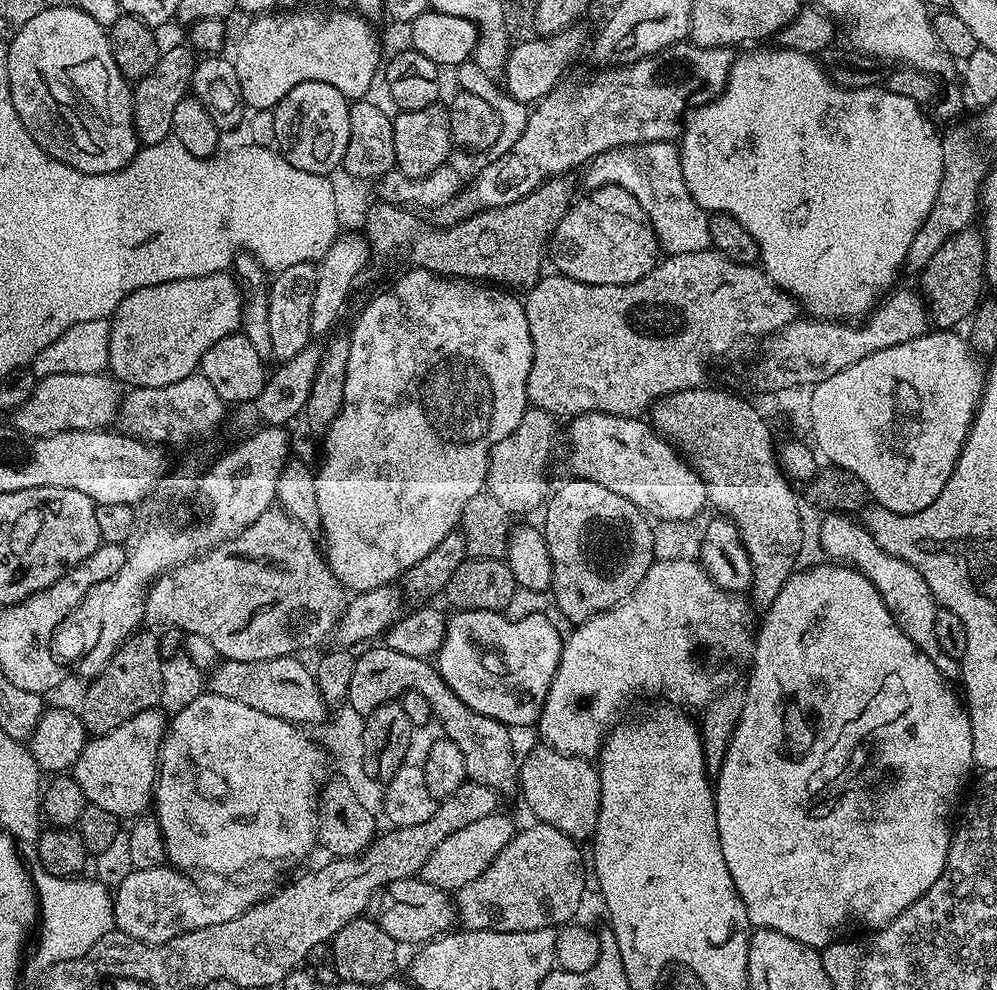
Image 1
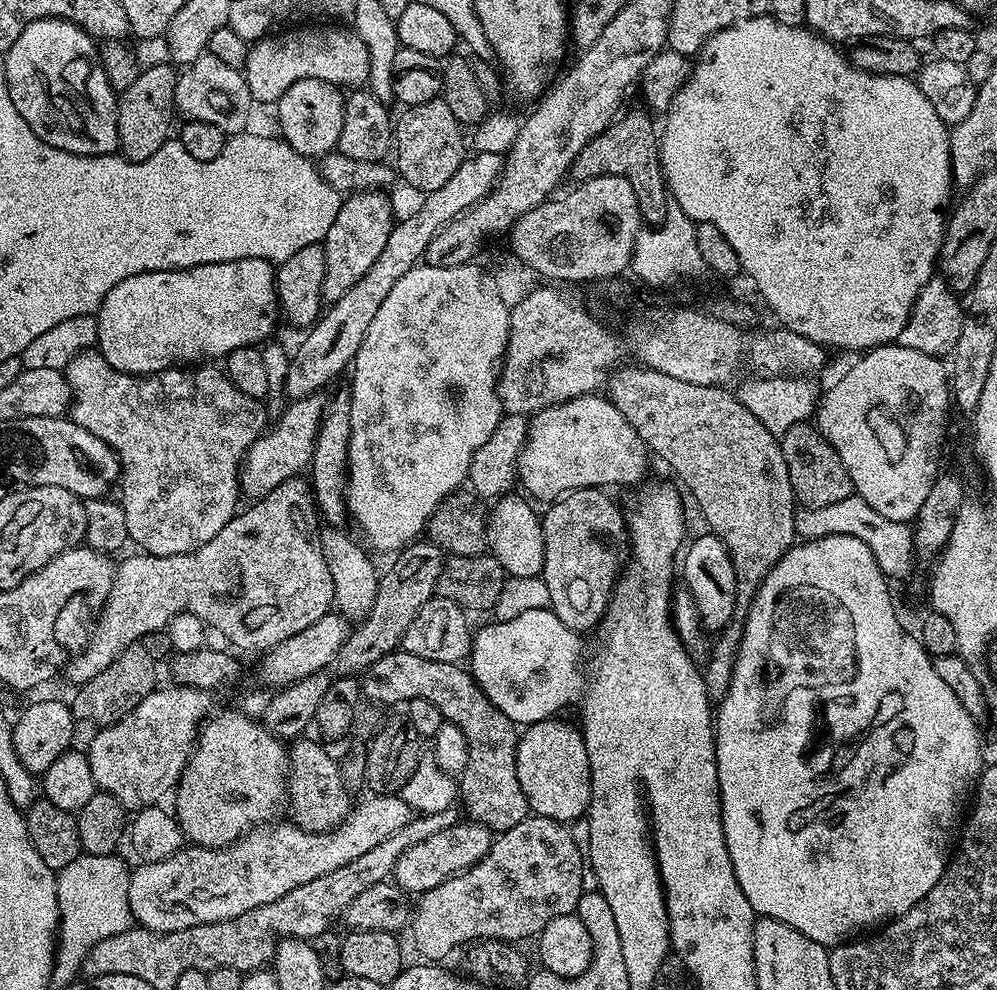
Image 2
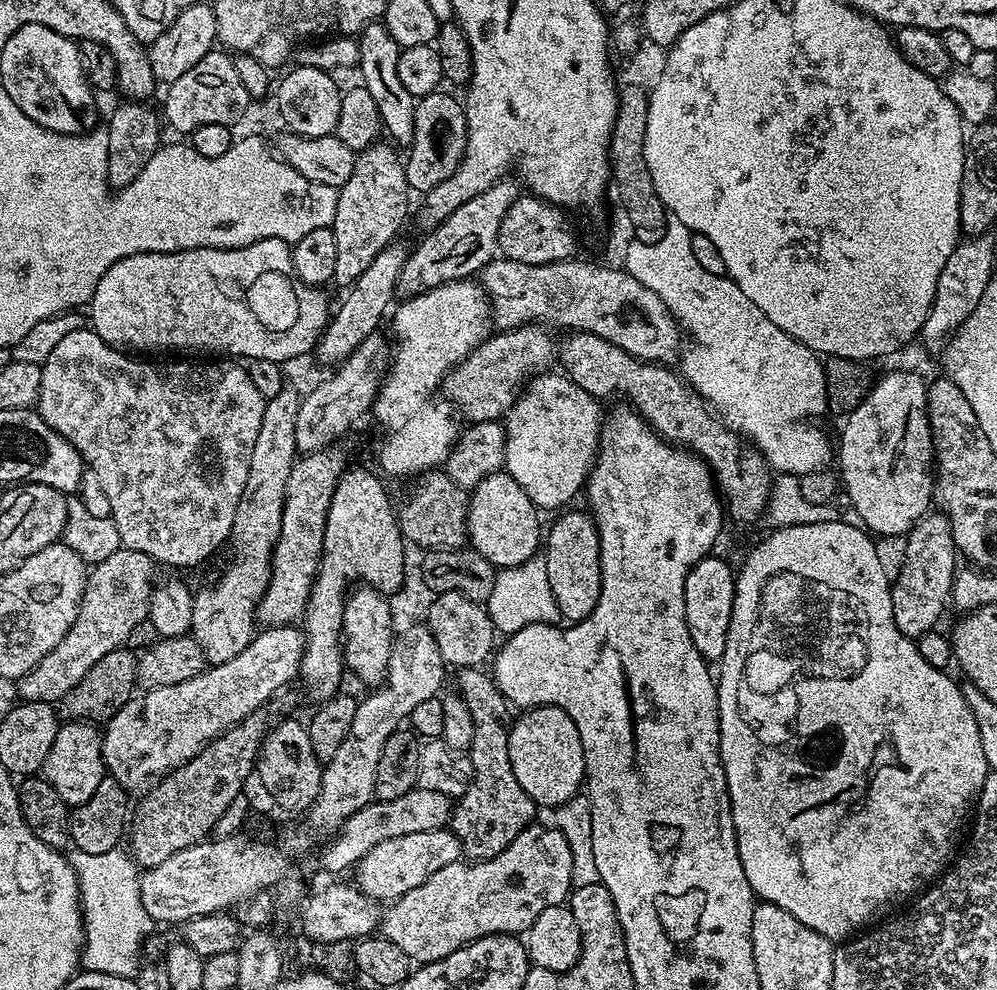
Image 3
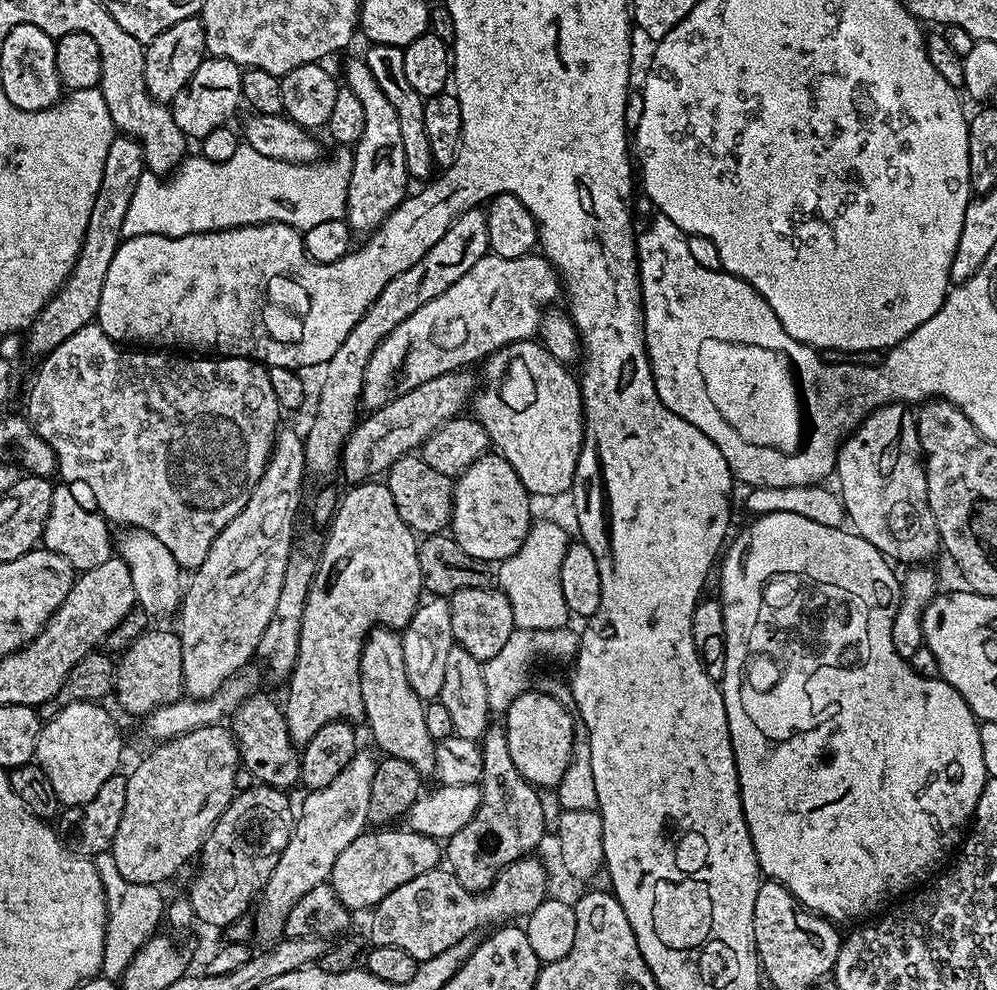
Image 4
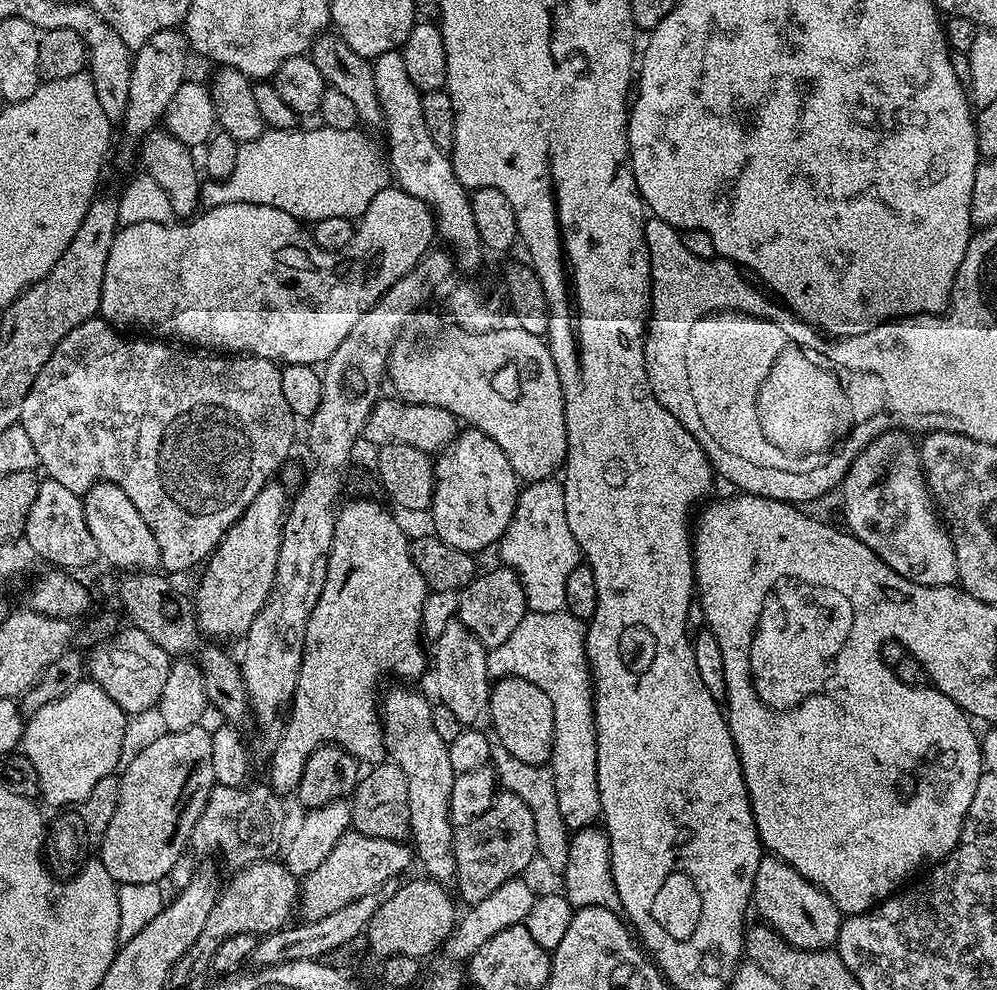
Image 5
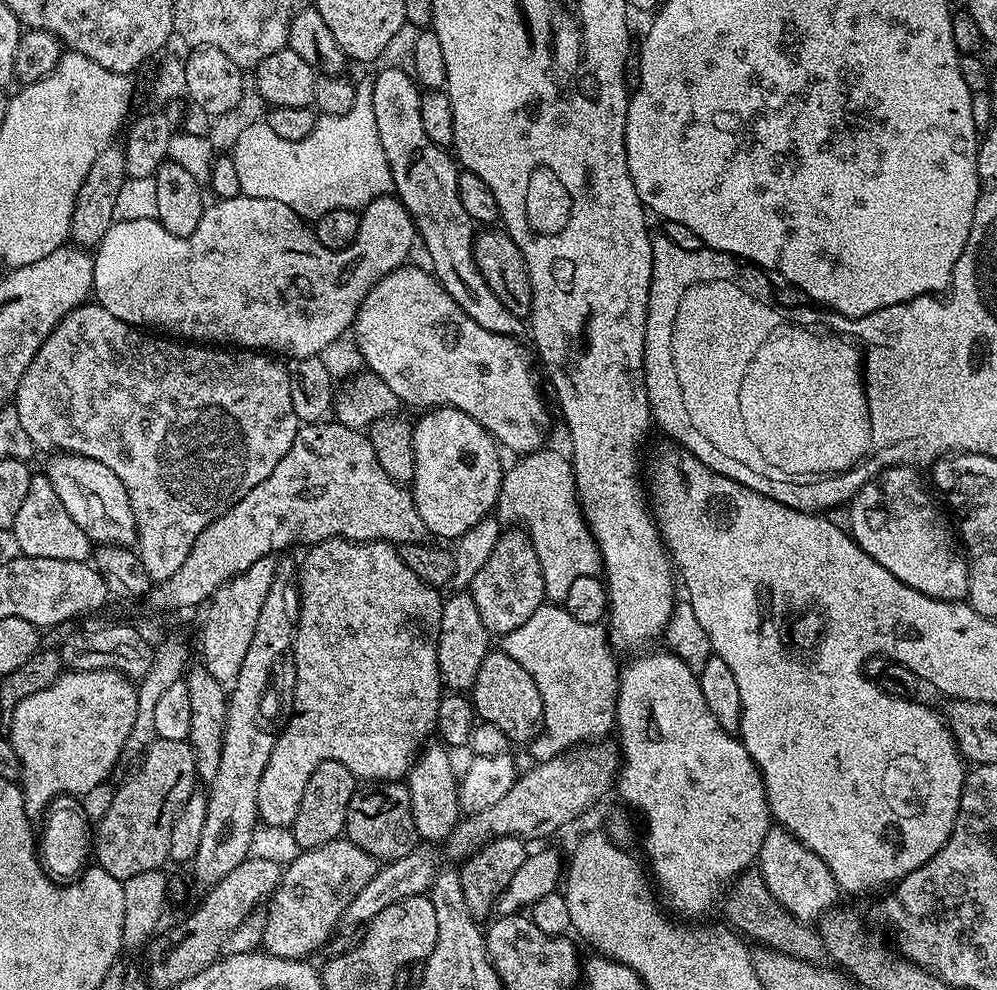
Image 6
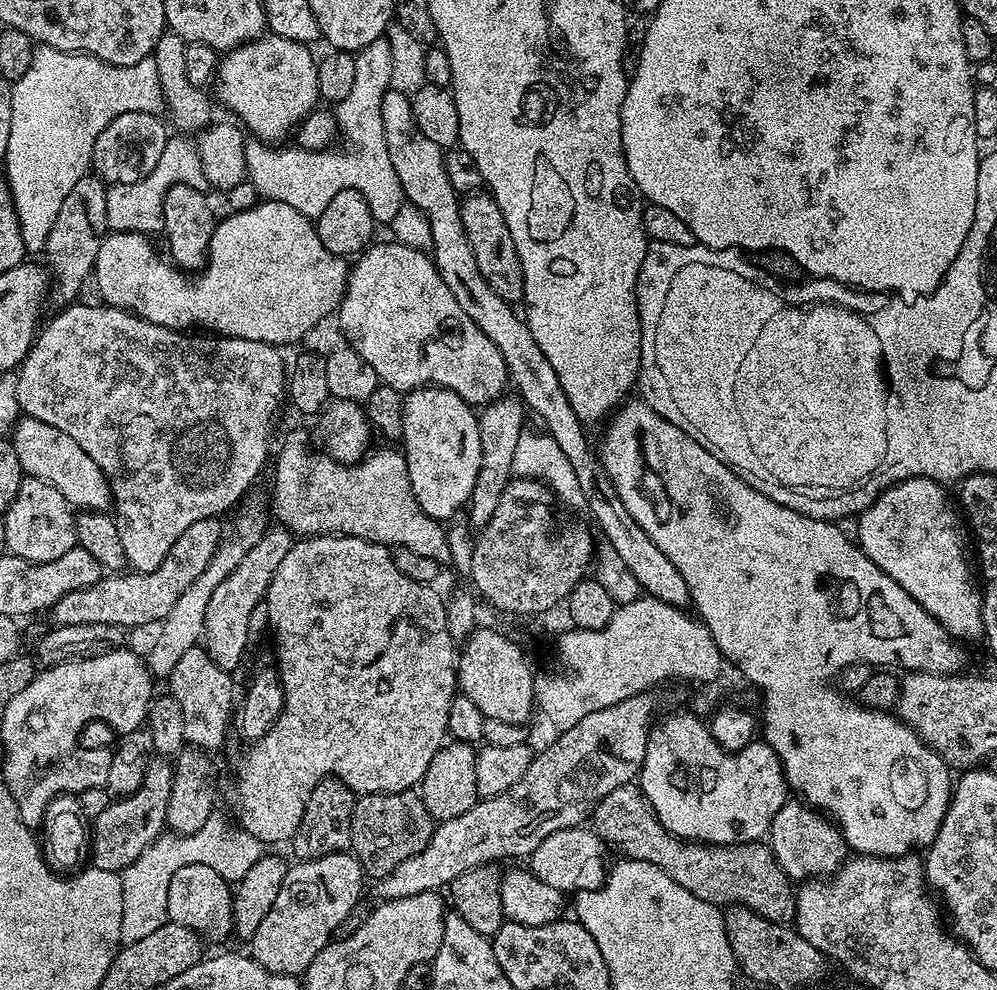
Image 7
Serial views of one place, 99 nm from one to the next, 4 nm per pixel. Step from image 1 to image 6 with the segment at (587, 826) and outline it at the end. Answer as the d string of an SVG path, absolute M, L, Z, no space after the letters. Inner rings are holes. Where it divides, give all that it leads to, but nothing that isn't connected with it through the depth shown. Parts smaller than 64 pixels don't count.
M501 650L489 651L478 670L476 684L470 691L472 707L485 724L498 726L509 741L532 740L541 735L544 722L542 695L534 678Z

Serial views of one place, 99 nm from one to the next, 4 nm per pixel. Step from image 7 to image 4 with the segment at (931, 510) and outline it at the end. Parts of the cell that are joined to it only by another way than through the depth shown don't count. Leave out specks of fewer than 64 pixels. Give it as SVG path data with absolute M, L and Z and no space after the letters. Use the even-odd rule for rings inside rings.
M900 402L884 404L860 423L860 427L840 445L834 480L840 483L838 495L847 523L854 531L889 561L903 566L920 566L936 551L939 553L942 545L934 514L928 505L925 457L920 451L916 417L911 411L904 412L904 408Z

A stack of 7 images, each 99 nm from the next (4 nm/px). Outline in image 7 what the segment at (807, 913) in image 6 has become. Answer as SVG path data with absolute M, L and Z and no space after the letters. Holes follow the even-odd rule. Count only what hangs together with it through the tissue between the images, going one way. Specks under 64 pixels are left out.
M803 802L784 804L782 810L778 810L778 814L774 814L774 822L768 828L766 843L772 849L780 869L793 882L827 878L846 859L846 845L840 829L832 823L829 817L809 808Z

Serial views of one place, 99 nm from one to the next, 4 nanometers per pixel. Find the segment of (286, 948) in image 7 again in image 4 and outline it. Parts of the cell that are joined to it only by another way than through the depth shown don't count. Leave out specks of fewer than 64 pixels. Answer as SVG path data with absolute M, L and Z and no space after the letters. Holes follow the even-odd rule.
M388 826L383 830L366 830L342 854L338 854L338 862L334 862L330 883L338 898L349 910L375 908L390 890L398 890L405 882L418 878L418 874L426 874L426 870L434 870L442 860L441 845L432 836L423 836L417 832L409 832L403 826Z

